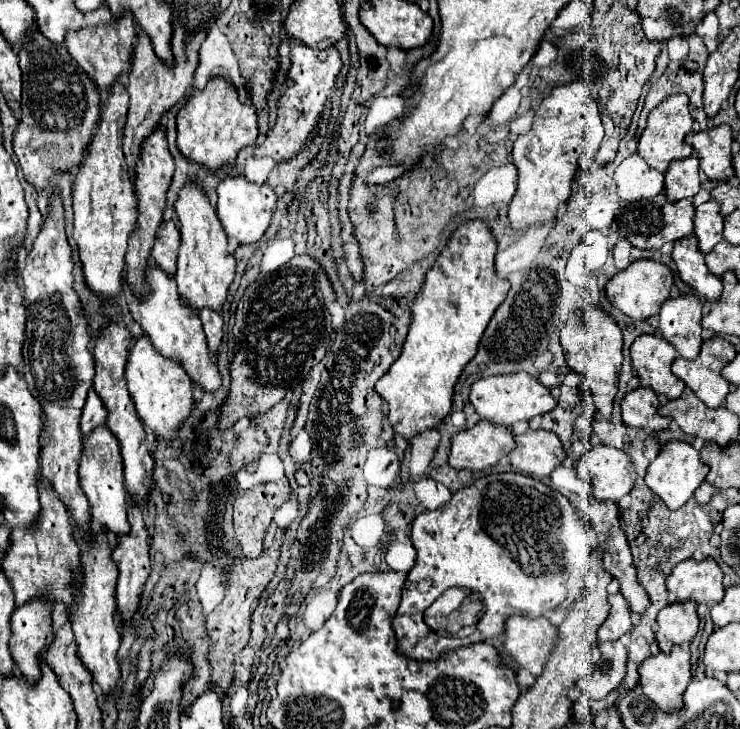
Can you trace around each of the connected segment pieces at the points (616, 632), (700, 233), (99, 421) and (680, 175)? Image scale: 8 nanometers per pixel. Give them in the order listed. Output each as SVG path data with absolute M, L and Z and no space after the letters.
M620 594L608 596L610 602L610 612L604 624L598 630L598 640L620 640L624 634L632 632L632 610L630 604L626 604L626 598Z
M708 200L696 208L694 216L694 234L698 238L698 248L702 254L708 254L724 236L722 236L724 218L720 214L720 204Z
M90 390L88 392L88 400L86 400L86 406L84 406L84 412L82 412L82 420L80 420L80 430L82 430L82 436L86 438L88 434L94 432L94 428L106 424L108 420L108 410L106 406L102 404L100 396Z
M690 156L686 160L676 160L666 172L666 198L678 202L684 198L694 198L700 190L700 160Z

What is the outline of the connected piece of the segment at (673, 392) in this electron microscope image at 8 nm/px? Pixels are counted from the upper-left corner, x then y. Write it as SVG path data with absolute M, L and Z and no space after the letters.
M640 334L634 340L630 354L642 386L652 388L656 394L666 396L668 400L676 400L682 394L684 382L670 370L676 358L676 350L670 342L654 334Z

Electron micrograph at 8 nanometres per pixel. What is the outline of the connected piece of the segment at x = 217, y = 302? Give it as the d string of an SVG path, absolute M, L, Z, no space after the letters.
M196 186L182 188L180 198L176 202L176 214L182 224L182 246L178 252L178 270L174 274L180 300L192 310L210 308L220 312L236 274L234 256L228 254L226 232L208 198Z

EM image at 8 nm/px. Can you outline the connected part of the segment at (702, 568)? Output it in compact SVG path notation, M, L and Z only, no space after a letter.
M694 558L674 566L666 586L678 602L694 600L696 604L718 604L724 596L722 570L712 558L696 562Z

